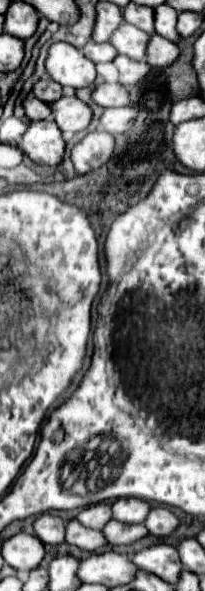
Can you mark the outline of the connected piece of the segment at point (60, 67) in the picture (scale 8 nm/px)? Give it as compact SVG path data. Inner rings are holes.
M54 42L48 48L44 66L46 66L46 72L52 76L52 80L70 88L92 86L96 78L94 62L82 56L78 48L66 42Z

